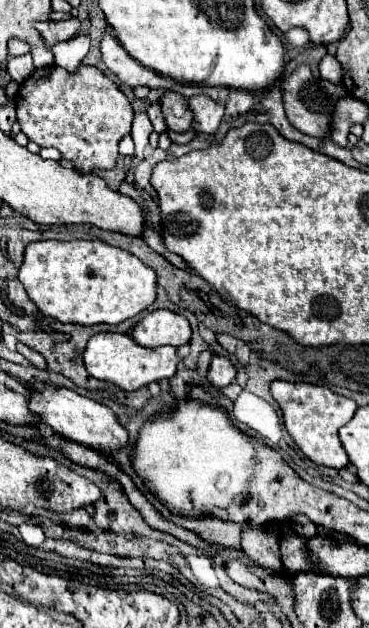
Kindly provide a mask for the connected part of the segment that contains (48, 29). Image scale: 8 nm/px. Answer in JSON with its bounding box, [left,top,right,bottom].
[38,18,78,46]

